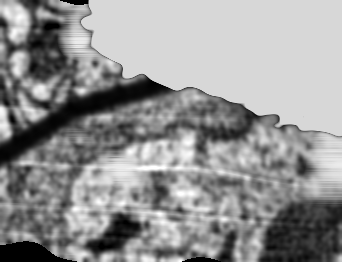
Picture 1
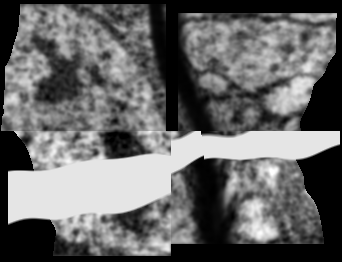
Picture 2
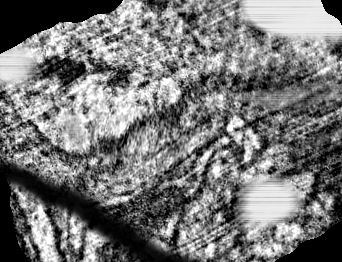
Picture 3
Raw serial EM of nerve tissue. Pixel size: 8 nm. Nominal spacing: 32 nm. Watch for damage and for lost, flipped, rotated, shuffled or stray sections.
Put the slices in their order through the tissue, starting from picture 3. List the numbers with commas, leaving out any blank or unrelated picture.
3, 1, 2

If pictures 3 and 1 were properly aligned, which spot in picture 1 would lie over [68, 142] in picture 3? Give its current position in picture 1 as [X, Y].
[88, 170]

